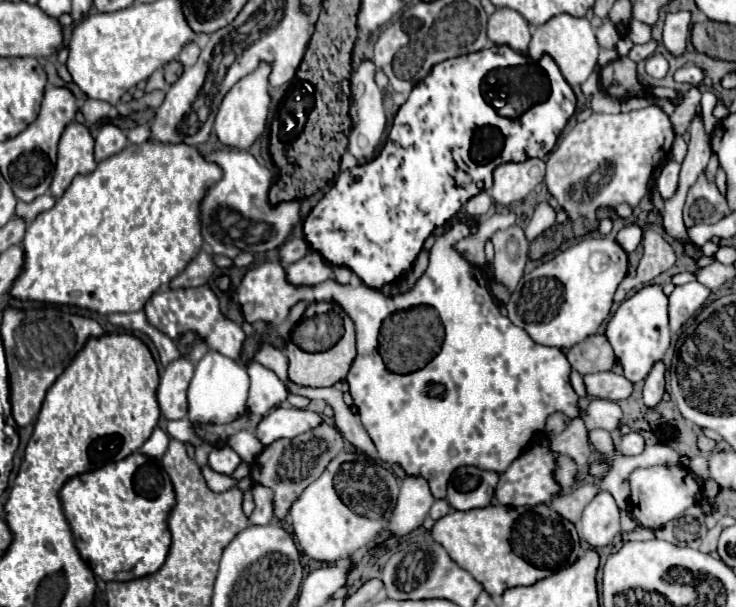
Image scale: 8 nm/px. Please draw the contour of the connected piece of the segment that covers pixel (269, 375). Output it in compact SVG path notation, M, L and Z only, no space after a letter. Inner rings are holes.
M250 363L248 375L250 375L250 395L246 407L250 413L266 415L282 401L286 401L288 391L274 371L262 367L260 363Z

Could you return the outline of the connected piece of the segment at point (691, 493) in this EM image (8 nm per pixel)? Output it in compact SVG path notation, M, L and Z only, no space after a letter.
M658 465L658 467L646 467L646 469L636 469L630 475L630 511L632 517L638 521L638 525L646 529L658 529L666 525L668 521L680 517L688 507L696 505L702 499L702 487L700 481L694 477L694 473L688 467L682 465Z

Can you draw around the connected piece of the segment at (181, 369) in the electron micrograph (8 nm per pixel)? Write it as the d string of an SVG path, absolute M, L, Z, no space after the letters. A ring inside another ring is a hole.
M180 357L164 369L156 391L156 399L166 421L176 421L186 417L188 413L186 391L192 375L194 375L194 363L188 357Z

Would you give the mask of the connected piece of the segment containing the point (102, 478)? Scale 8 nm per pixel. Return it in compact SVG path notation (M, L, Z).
M132 453L122 461L108 463L100 469L76 475L66 481L60 489L60 501L68 525L74 535L74 545L80 557L88 563L92 573L102 581L128 581L140 579L148 573L156 573L168 555L170 549L170 531L168 531L168 515L176 503L174 489L168 473L162 463L142 453Z

